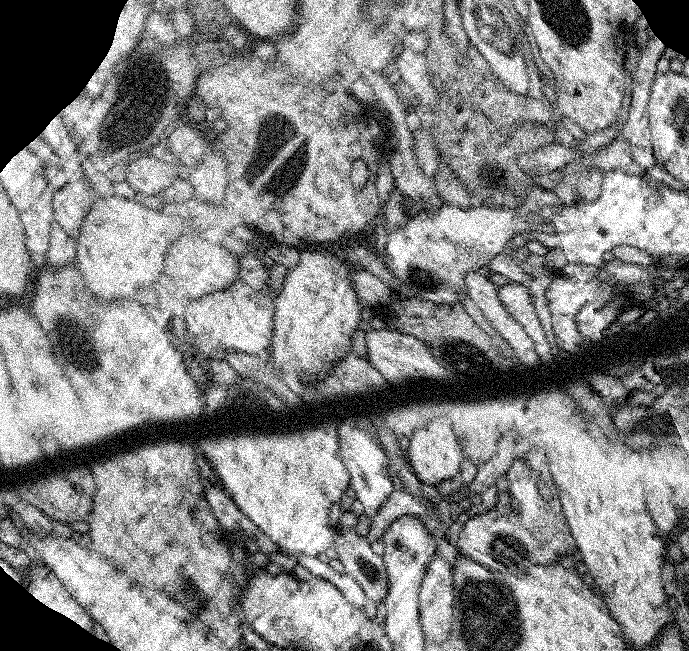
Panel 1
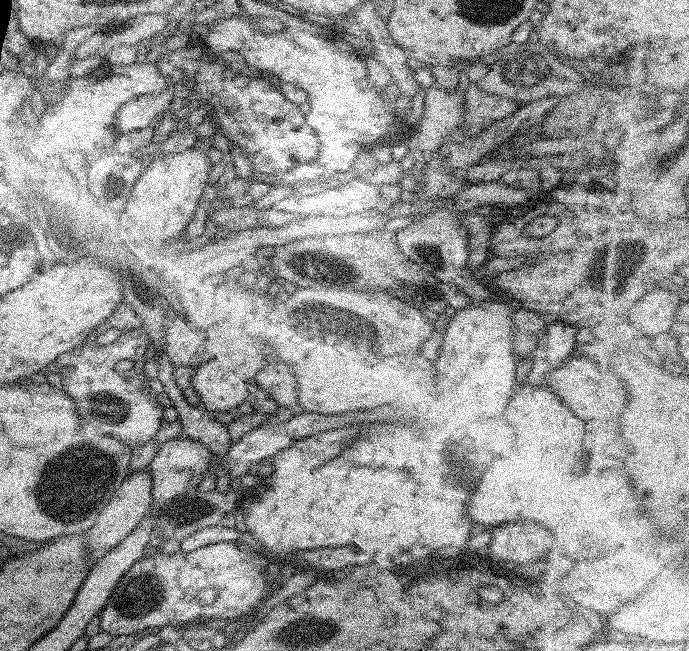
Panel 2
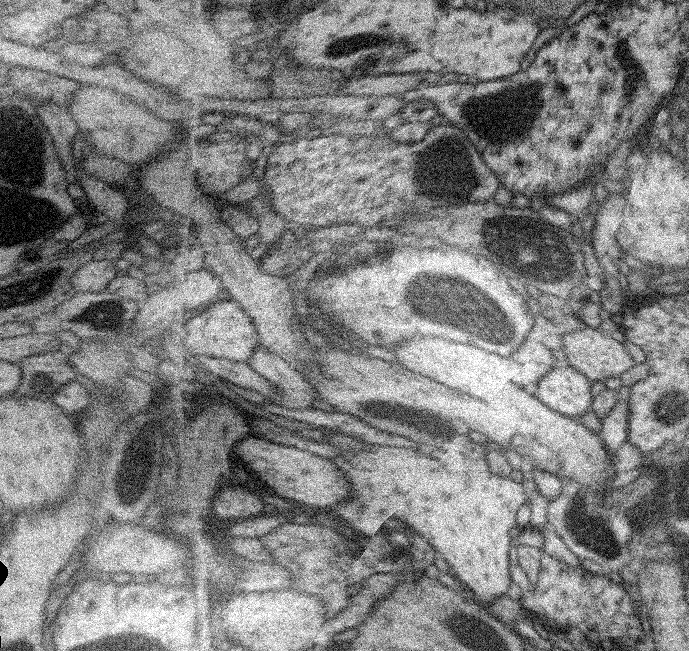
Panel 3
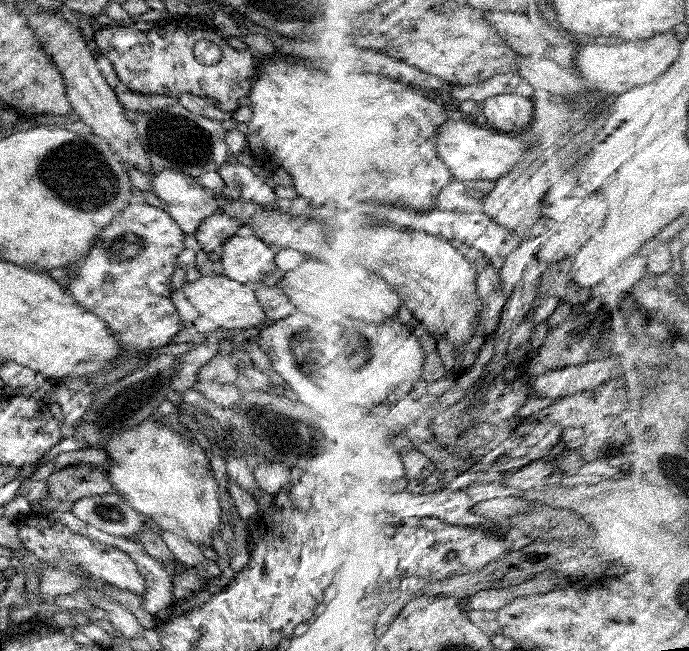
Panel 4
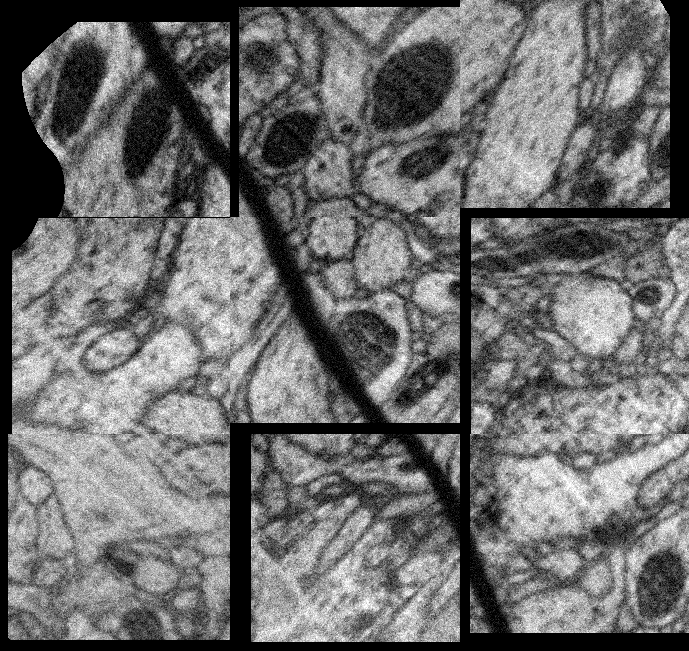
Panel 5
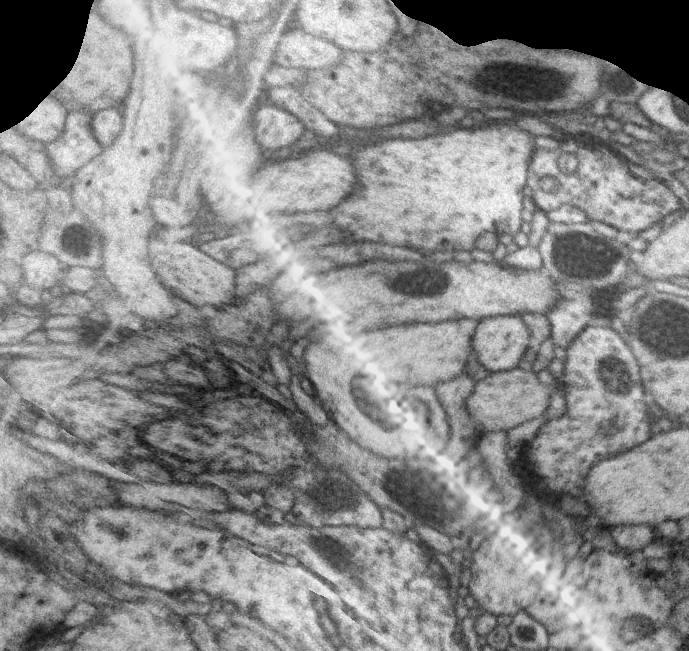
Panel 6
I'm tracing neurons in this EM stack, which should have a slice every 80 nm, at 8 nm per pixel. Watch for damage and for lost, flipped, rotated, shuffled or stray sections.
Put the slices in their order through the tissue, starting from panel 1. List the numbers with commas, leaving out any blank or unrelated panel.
1, 2, 5, 4, 6, 3

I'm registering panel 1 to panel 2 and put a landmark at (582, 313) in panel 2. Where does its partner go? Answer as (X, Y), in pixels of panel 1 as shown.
(261, 215)

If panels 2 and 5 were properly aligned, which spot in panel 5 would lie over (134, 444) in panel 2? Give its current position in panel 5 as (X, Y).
(375, 157)

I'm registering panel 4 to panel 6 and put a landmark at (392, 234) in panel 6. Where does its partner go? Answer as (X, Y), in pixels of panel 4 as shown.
(381, 180)

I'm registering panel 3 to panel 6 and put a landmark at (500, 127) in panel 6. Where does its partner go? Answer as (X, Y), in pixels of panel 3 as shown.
(467, 574)

